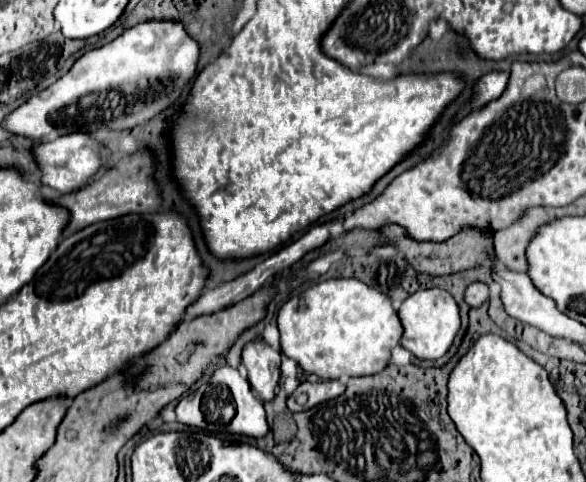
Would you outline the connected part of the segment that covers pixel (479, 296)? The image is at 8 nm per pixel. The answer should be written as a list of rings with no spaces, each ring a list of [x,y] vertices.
[[[473,283],[465,291],[465,301],[469,303],[469,307],[481,307],[483,303],[487,303],[487,297],[489,297],[489,287],[485,283]]]

